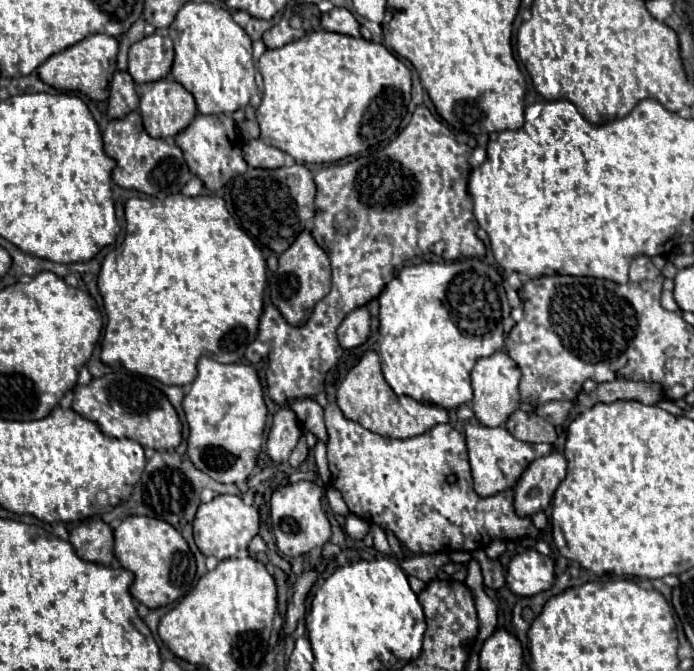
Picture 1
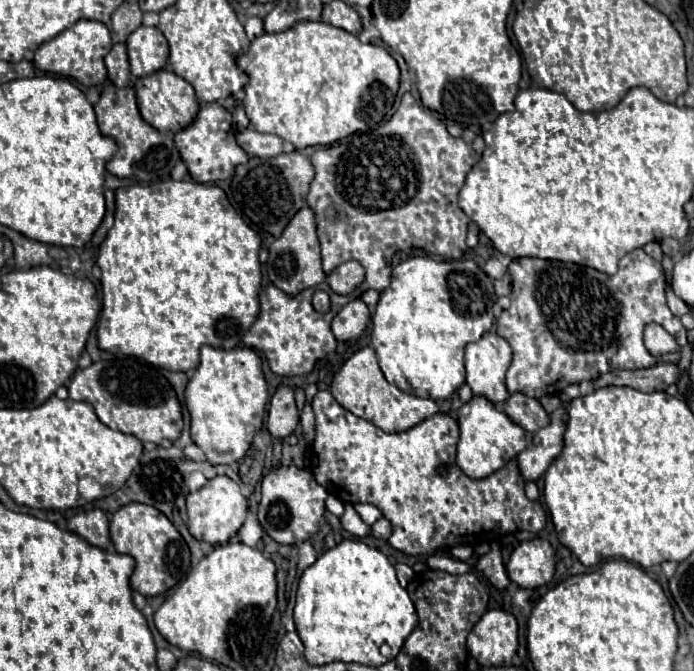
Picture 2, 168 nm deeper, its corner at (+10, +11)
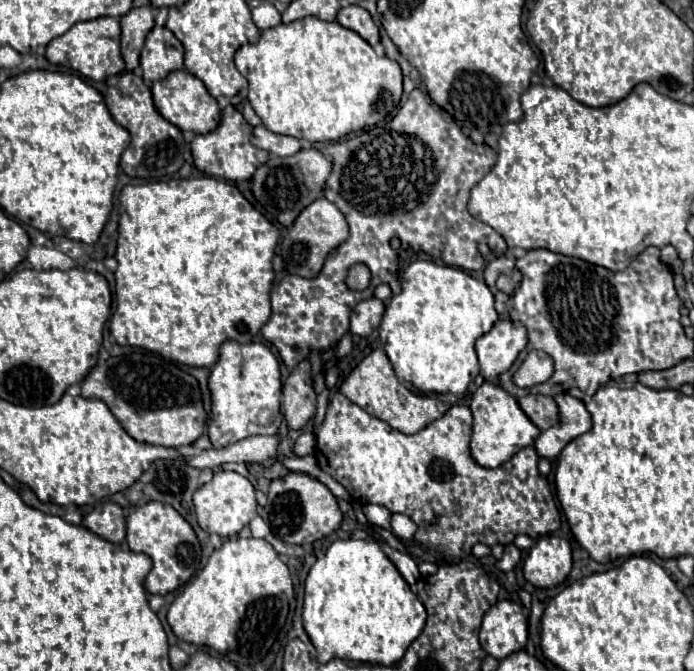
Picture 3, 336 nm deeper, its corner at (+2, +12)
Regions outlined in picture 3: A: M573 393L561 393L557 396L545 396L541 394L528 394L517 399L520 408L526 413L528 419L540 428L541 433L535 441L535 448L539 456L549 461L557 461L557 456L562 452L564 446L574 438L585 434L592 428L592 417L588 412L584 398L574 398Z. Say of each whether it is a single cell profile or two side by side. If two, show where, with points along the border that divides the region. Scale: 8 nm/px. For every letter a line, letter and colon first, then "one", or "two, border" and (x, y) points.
A: two, border (554, 397), (553, 400), (557, 405), (559, 419), (554, 425), (541, 431)

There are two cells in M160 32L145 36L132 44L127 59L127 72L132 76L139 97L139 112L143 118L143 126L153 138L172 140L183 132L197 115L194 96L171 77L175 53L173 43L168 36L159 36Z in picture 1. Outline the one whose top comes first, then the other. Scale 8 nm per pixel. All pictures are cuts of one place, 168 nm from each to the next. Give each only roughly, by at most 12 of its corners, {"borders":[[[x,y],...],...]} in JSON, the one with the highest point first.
{"borders":[[[160,32],[132,44],[127,72],[135,85],[171,75],[175,53]],[[171,76],[135,85],[143,126],[172,140],[198,113]]]}

